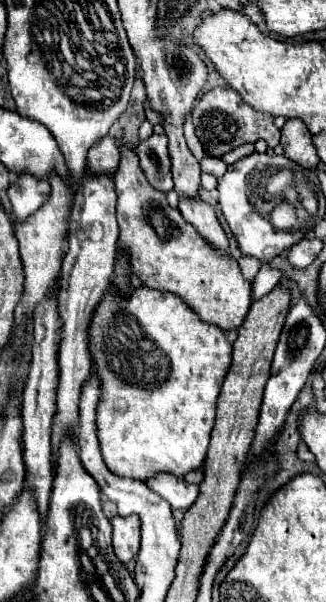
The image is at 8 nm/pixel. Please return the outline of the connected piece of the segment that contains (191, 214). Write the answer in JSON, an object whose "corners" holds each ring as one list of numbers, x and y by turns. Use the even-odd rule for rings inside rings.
{"corners":[[182,198,178,210,186,218,186,222,190,222,196,228,196,232,202,238,206,238,206,242,210,246,214,246,214,250,228,256,228,238,226,238,226,234,224,234,210,204,202,202,200,198,196,198,196,200]]}

